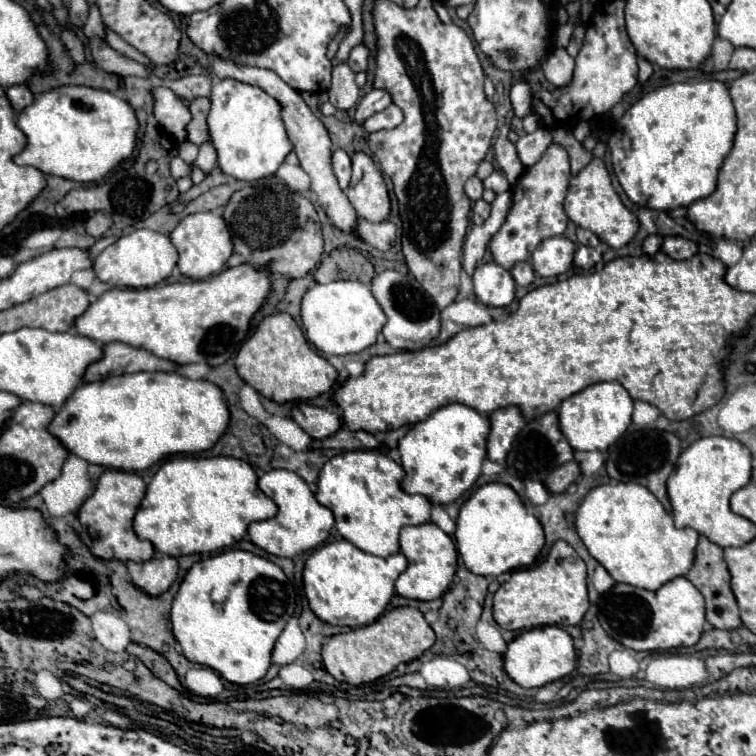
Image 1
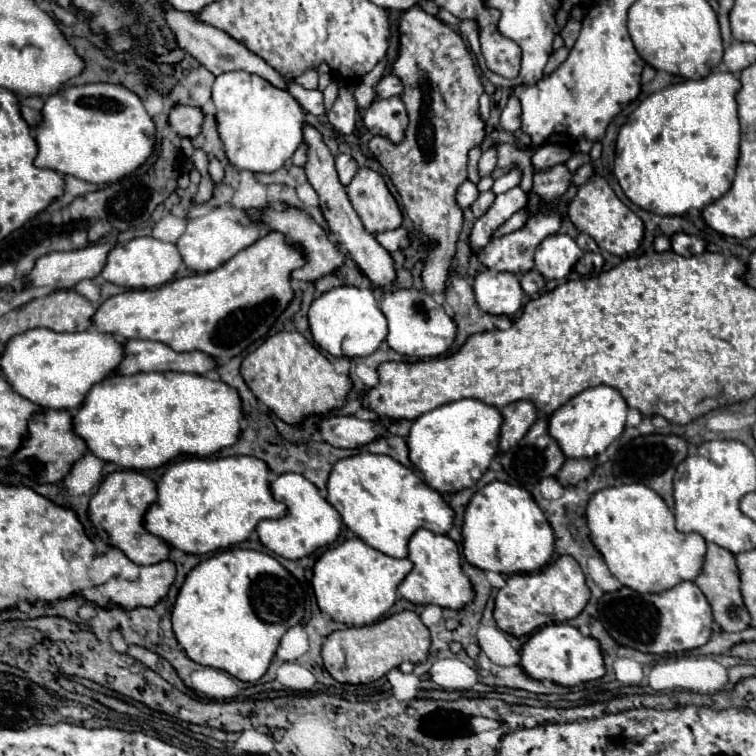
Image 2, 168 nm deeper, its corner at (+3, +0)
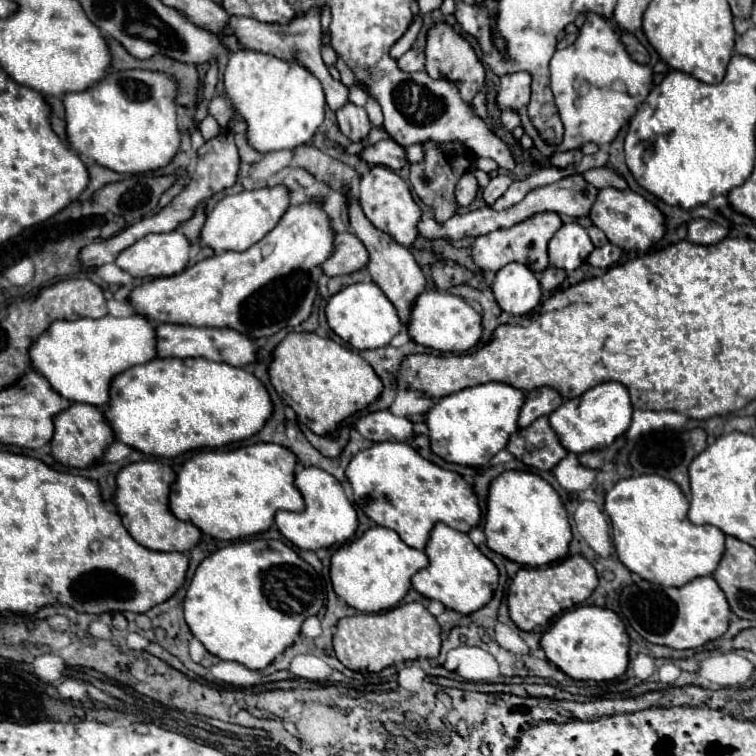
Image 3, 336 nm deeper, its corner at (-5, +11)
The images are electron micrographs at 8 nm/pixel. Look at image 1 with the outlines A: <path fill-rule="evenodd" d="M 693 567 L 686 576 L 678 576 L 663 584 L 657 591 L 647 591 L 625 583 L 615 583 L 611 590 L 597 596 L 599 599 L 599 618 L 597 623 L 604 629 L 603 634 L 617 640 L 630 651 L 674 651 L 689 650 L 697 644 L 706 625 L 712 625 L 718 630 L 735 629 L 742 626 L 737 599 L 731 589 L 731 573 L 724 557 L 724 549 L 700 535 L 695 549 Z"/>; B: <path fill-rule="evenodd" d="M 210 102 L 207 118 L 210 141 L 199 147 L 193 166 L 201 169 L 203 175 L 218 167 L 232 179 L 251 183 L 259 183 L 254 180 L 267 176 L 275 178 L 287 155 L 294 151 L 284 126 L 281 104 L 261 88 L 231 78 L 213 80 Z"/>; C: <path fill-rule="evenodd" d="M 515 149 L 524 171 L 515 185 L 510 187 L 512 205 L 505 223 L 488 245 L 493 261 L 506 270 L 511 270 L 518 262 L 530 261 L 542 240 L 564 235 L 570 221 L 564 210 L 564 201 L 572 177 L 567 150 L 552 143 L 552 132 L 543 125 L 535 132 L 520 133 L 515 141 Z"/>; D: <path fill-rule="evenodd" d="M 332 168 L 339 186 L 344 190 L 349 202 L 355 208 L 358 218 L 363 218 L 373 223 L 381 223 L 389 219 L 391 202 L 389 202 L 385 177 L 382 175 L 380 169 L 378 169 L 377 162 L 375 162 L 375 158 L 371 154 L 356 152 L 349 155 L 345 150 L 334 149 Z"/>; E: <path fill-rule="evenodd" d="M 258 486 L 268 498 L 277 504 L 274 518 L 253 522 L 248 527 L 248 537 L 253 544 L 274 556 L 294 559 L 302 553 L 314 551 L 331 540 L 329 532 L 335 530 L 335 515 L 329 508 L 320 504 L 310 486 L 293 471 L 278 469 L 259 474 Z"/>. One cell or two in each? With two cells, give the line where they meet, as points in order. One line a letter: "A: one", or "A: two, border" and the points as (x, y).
A: two, border (686, 576), (686, 579), (702, 595), (707, 623)
B: two, border (210, 141), (216, 151), (216, 164), (218, 166)
C: two, border (551, 142), (536, 162), (524, 169)
D: two, border (350, 155), (351, 177), (345, 190)
E: one

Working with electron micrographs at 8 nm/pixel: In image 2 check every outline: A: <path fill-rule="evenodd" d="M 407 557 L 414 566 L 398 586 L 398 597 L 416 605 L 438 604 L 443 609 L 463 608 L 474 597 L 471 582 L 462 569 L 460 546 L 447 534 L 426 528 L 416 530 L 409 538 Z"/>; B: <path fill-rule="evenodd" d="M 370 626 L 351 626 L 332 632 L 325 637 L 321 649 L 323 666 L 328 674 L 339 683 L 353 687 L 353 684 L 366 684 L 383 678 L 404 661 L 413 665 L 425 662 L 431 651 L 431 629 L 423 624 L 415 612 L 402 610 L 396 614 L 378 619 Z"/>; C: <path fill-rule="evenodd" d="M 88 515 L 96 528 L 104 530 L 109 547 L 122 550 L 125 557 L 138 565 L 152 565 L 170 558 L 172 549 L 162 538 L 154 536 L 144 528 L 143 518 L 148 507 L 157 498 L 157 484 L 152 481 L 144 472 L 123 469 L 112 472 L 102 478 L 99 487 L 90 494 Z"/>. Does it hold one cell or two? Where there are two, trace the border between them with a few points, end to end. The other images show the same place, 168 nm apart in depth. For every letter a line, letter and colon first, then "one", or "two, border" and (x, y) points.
A: one
B: one
C: one

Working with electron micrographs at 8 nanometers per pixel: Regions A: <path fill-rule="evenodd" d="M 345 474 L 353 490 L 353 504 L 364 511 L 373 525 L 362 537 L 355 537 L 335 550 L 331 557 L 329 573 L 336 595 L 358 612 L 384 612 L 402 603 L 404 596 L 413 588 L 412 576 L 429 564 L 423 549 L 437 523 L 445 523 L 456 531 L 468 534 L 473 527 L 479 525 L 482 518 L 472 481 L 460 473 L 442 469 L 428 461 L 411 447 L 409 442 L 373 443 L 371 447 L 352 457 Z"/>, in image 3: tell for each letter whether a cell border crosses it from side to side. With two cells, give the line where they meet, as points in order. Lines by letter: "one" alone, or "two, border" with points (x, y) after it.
A: two, border (373, 524), (376, 523), (391, 528), (409, 546), (422, 550)

